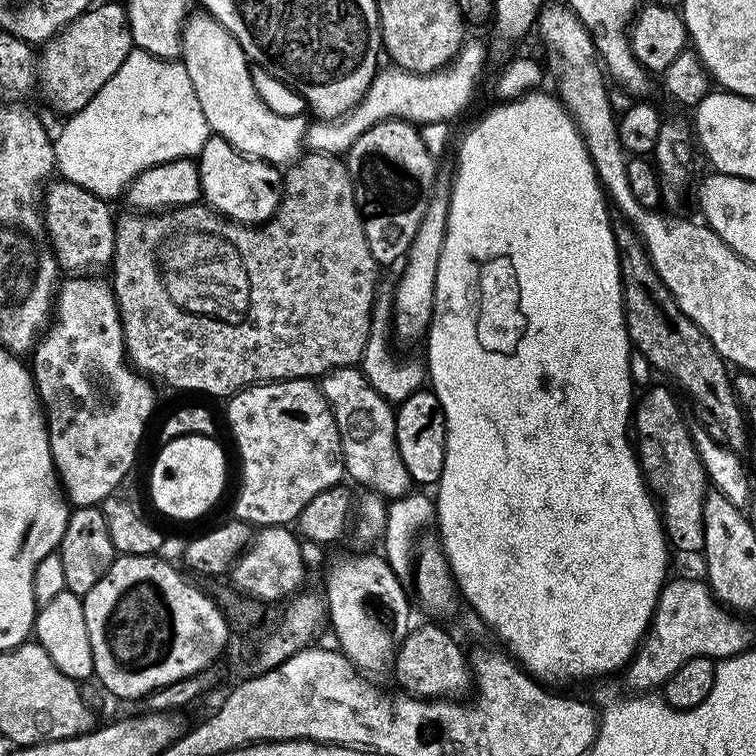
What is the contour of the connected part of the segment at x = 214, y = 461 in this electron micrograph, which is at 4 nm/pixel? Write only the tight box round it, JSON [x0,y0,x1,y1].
[152,436,228,520]

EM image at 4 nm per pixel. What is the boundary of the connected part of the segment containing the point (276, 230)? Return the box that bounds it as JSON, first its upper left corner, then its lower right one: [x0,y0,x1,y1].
[110,151,378,398]

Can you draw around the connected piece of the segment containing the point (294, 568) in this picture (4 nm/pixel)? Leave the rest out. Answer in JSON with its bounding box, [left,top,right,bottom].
[230,527,304,602]

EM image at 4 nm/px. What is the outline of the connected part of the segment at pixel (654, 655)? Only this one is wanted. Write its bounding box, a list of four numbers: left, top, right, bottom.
[623,579,754,694]

